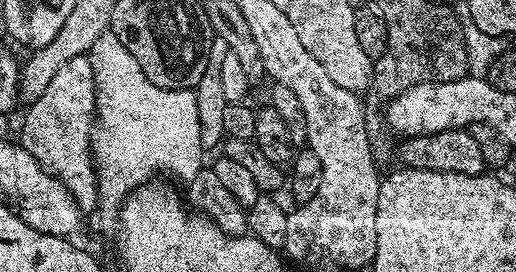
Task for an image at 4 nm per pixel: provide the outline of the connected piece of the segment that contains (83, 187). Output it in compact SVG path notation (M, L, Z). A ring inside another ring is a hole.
M87 56L69 59L58 68L41 99L30 102L26 109L17 136L18 144L69 190L84 214L94 214L99 203L99 180L95 177L95 159L91 156L91 134L97 122L95 80Z

